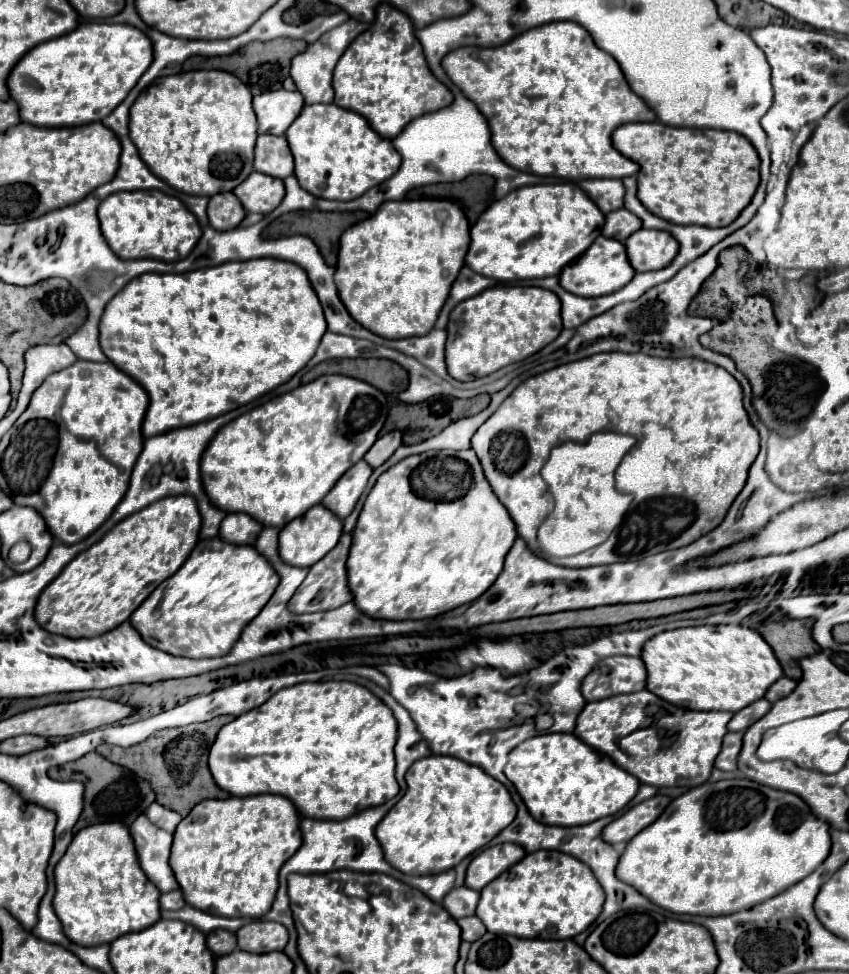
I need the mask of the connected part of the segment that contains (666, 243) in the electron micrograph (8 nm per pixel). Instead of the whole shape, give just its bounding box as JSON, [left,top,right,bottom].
[626,228,678,272]

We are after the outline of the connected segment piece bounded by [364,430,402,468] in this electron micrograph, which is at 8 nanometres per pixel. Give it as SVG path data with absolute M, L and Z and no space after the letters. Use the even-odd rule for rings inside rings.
M396 430L396 432L388 432L384 434L382 438L378 438L374 442L374 446L368 450L368 454L364 456L364 460L372 466L372 468L378 468L380 464L384 464L392 454L394 450L402 444L402 434Z

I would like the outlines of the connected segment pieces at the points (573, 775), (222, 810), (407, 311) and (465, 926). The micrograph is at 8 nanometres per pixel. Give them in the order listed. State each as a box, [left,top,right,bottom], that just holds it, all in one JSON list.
[[504,734,640,826],[170,794,300,918],[334,200,470,340],[458,916,486,942]]

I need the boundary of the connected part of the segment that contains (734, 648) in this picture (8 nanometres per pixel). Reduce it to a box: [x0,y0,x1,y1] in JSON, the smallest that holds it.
[642,626,784,712]

